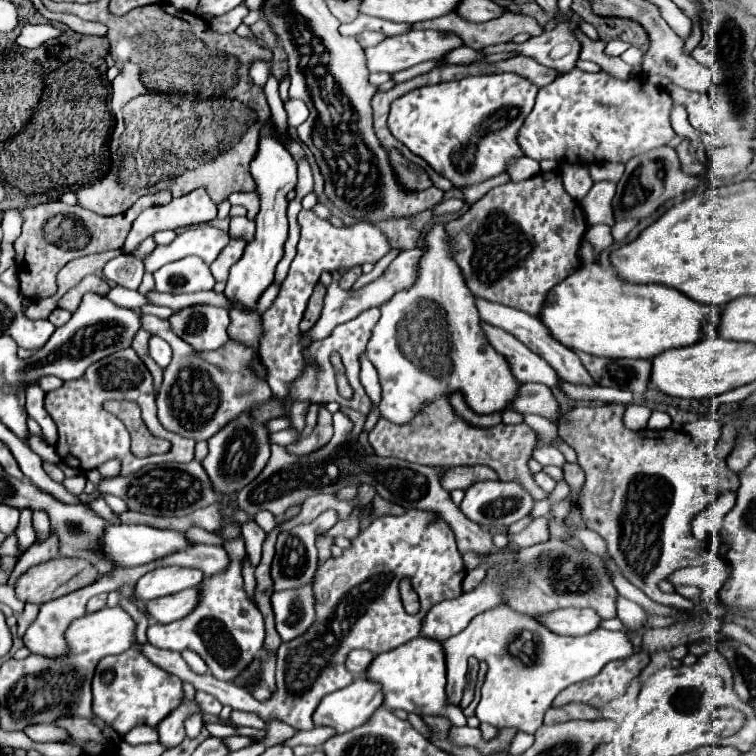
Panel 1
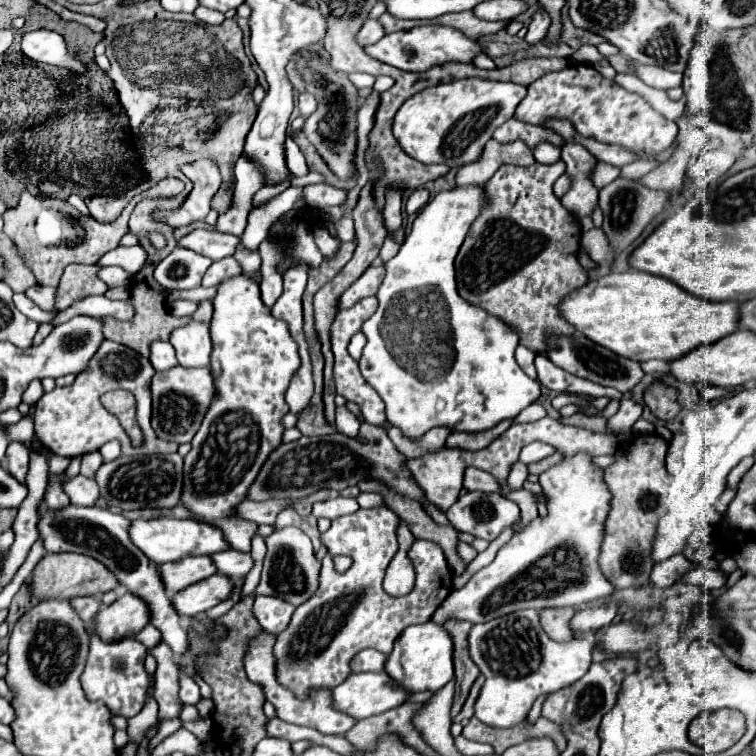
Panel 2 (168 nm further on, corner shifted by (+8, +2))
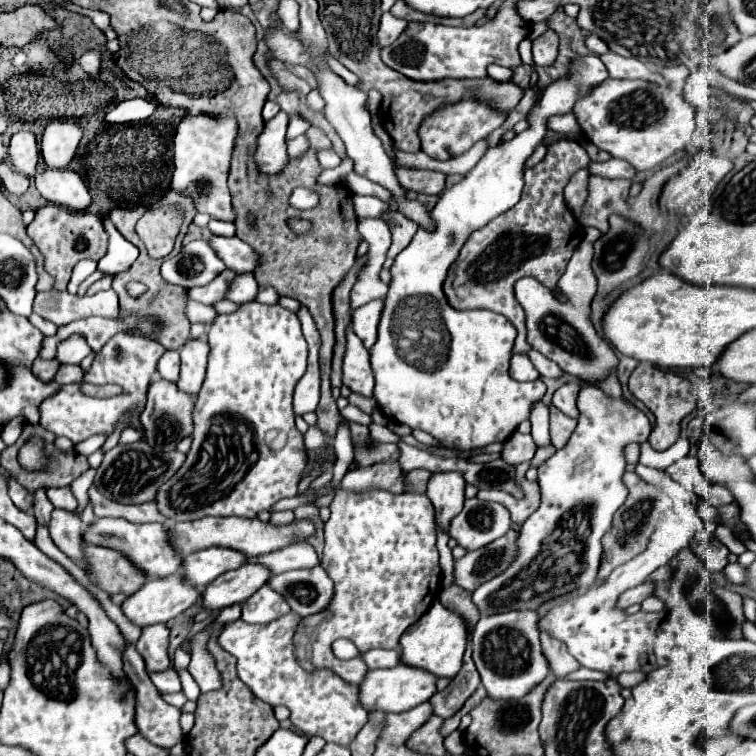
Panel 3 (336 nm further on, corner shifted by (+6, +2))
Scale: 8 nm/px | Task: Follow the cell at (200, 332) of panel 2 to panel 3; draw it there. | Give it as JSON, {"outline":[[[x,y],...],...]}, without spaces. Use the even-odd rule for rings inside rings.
{"outline":[[[188,340],[180,348],[182,356],[182,370],[178,380],[178,390],[196,396],[206,374],[206,358],[208,358],[208,344],[206,340]]]}

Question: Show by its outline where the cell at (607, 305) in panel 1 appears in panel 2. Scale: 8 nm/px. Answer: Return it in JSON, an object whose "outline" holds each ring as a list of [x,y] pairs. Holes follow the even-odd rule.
{"outline":[[[626,270],[626,272],[610,272],[606,276],[600,276],[596,280],[588,280],[584,288],[576,288],[572,296],[564,296],[564,302],[560,302],[560,314],[586,338],[592,342],[626,356],[630,360],[636,360],[644,364],[645,374],[660,372],[660,375],[668,372],[668,362],[674,358],[680,358],[682,354],[712,344],[732,332],[738,330],[738,304],[726,302],[712,302],[712,300],[700,300],[700,296],[692,296],[680,286],[652,274]]]}

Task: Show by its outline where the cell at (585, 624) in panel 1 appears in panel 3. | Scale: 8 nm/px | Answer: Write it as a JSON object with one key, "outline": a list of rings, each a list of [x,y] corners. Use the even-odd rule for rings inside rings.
{"outline":[[[644,582],[644,584],[636,586],[636,588],[626,590],[626,592],[622,594],[622,598],[618,600],[618,606],[620,606],[620,608],[628,608],[630,604],[642,602],[642,600],[646,600],[646,598],[652,596],[652,594],[654,594],[654,584],[652,584],[652,582]]]}

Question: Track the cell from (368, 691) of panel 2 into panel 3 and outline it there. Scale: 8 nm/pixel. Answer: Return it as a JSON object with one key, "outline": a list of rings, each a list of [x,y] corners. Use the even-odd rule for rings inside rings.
{"outline":[[[398,664],[388,670],[370,670],[360,684],[360,702],[366,710],[382,712],[406,712],[422,702],[428,702],[436,694],[436,676],[422,668],[410,668],[408,664]]]}

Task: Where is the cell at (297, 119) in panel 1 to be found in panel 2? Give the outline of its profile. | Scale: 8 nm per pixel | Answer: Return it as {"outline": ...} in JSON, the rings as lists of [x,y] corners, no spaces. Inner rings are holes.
{"outline":[[[300,94],[300,96],[298,96],[298,110],[300,110],[300,114],[302,114],[304,118],[310,116],[310,114],[316,110],[316,98],[310,96],[310,94]]]}

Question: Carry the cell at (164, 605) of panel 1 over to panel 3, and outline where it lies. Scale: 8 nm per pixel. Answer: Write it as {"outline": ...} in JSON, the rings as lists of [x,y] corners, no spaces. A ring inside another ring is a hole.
{"outline":[[[244,564],[242,568],[226,572],[210,582],[202,592],[202,604],[210,610],[242,604],[262,588],[270,576],[272,572],[264,564]]]}

